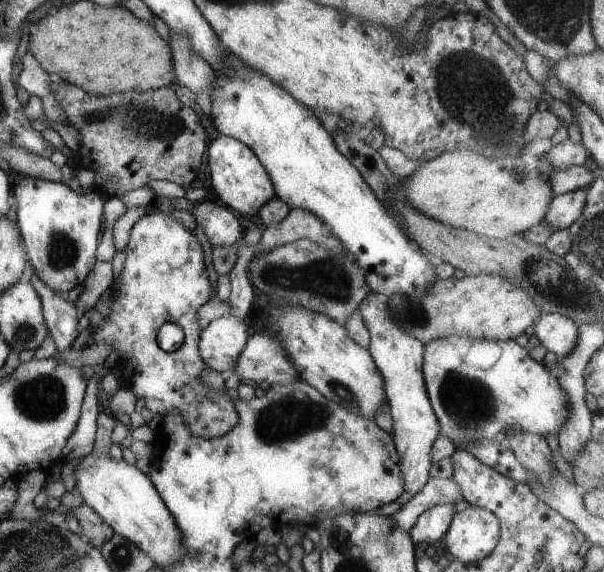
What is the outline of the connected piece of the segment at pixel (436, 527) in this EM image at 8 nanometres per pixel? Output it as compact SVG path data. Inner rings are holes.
M450 504L435 505L419 515L408 532L415 546L425 548L443 538L455 514L453 506Z

